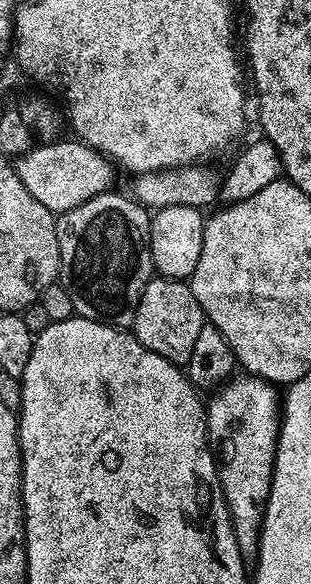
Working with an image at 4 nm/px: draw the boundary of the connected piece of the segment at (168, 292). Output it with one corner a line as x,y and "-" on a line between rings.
156,275
145,286
141,302
137,302
133,335
149,350
161,354
161,358
169,358
174,364
183,366
191,359
193,346
197,343
197,336
201,334
204,323
203,311
190,283

